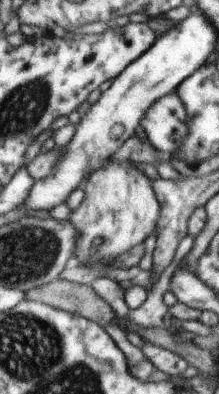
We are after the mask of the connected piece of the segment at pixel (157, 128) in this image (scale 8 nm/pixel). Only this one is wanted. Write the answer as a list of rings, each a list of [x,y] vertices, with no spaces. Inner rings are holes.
[[[176,92],[168,93],[152,105],[141,129],[146,132],[158,151],[164,155],[174,155],[174,151],[188,135],[186,109]]]

